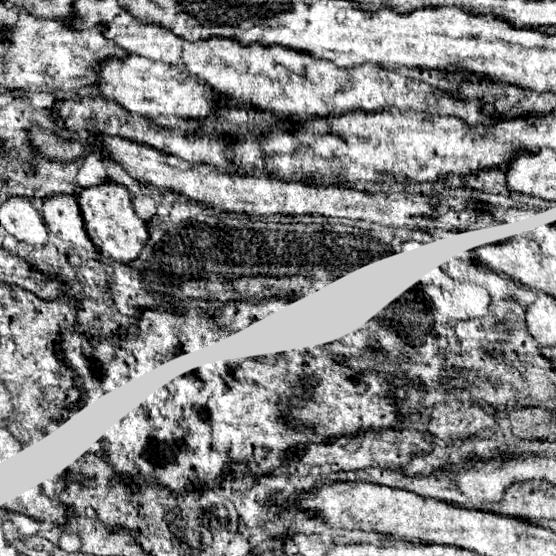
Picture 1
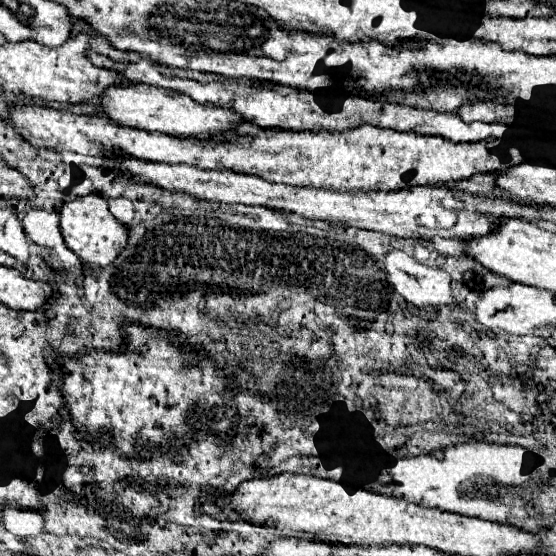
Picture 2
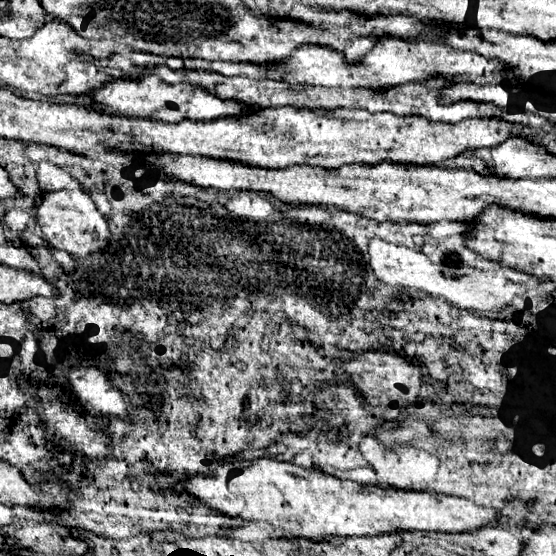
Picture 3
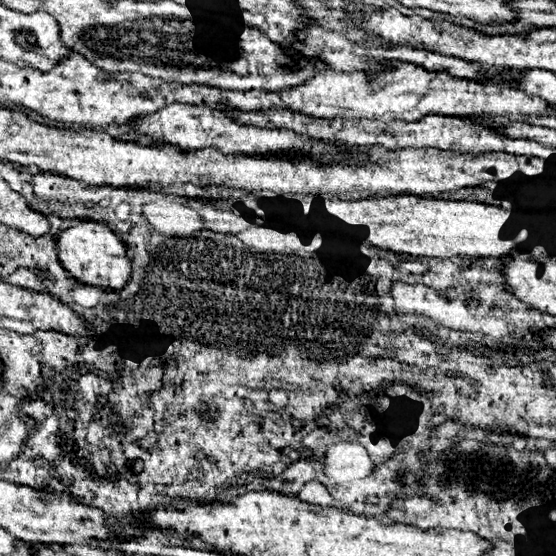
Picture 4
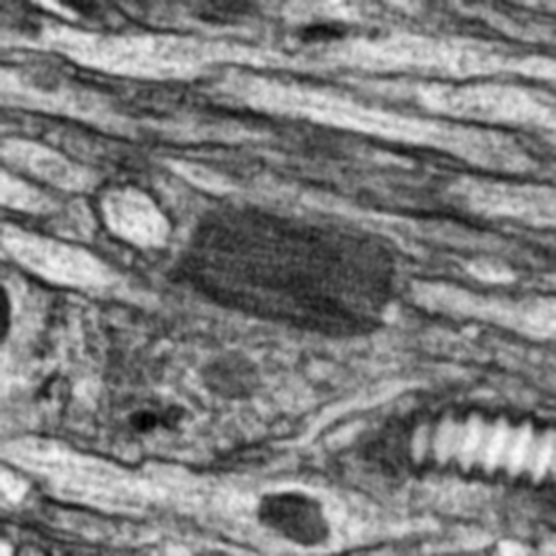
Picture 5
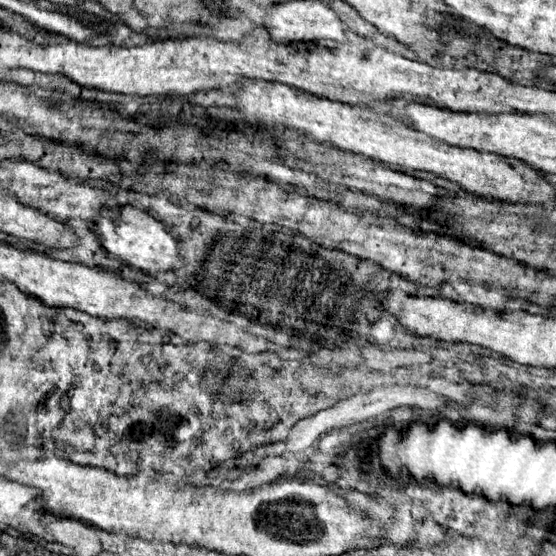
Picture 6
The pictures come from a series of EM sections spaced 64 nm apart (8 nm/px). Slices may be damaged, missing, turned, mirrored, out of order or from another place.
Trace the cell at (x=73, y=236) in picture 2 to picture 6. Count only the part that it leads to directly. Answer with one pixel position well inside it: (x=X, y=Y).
(x=140, y=240)

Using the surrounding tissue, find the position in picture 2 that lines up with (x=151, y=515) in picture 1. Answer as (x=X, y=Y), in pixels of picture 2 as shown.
(x=111, y=493)

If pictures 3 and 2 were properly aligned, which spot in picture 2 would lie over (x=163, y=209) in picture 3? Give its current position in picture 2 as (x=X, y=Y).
(x=186, y=222)

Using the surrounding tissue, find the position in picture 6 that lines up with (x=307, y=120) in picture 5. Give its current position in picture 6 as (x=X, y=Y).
(x=308, y=136)

